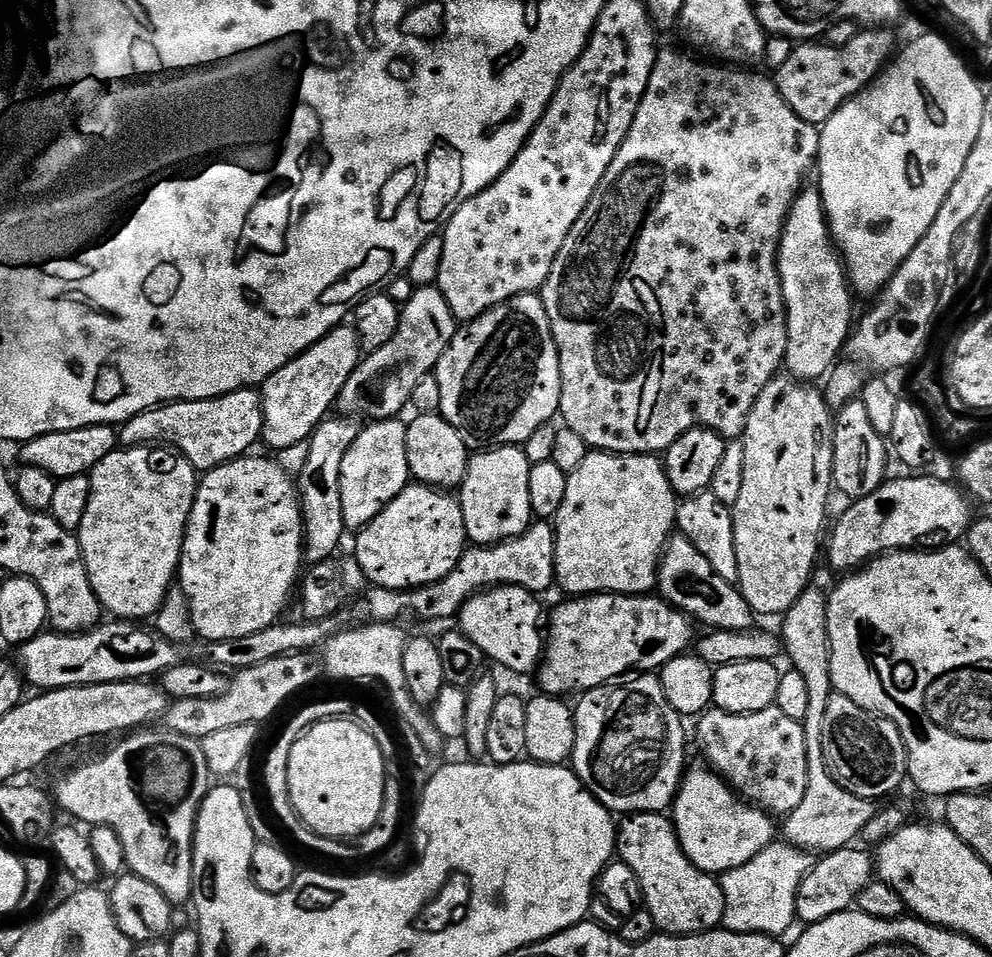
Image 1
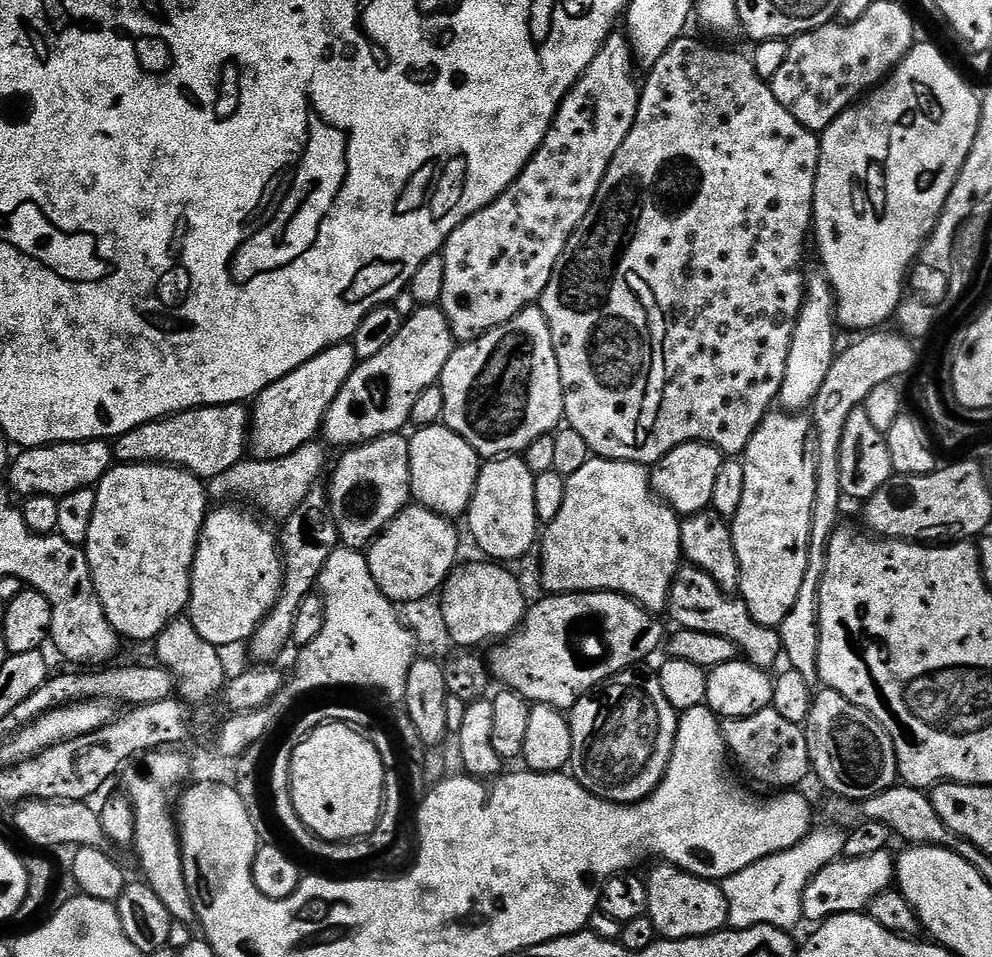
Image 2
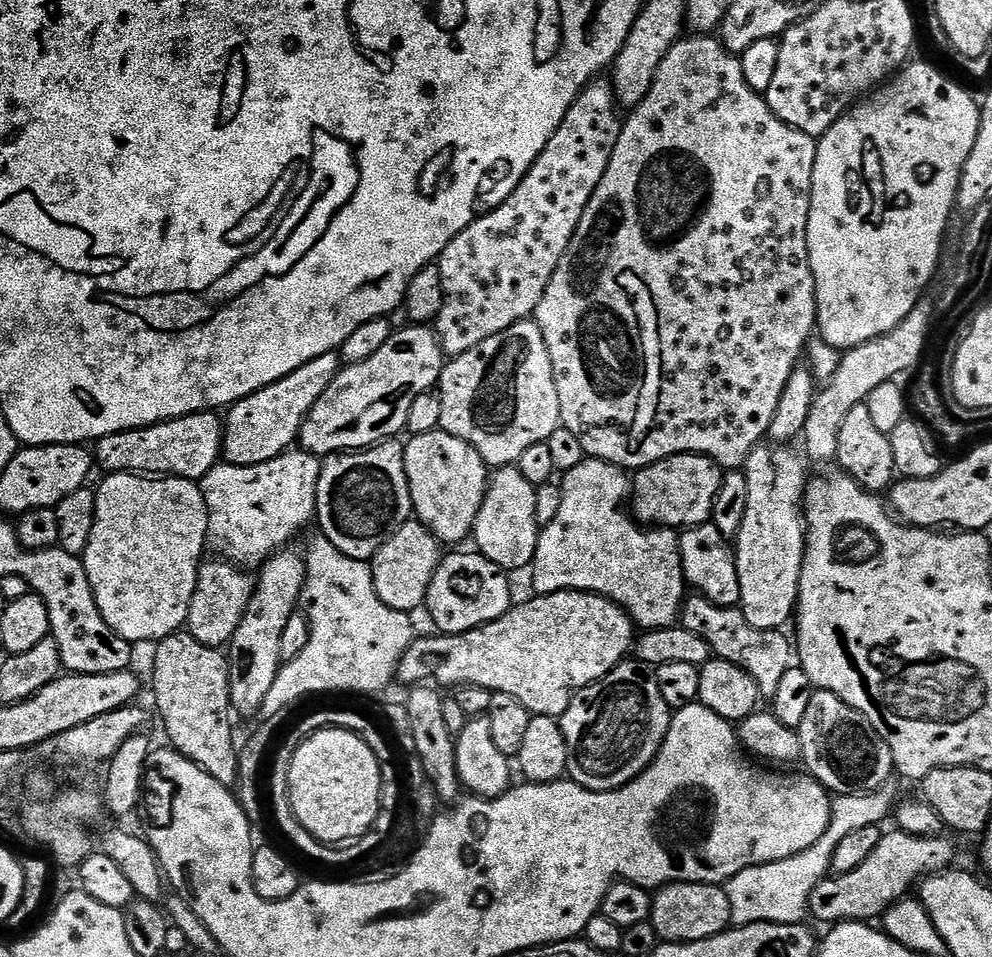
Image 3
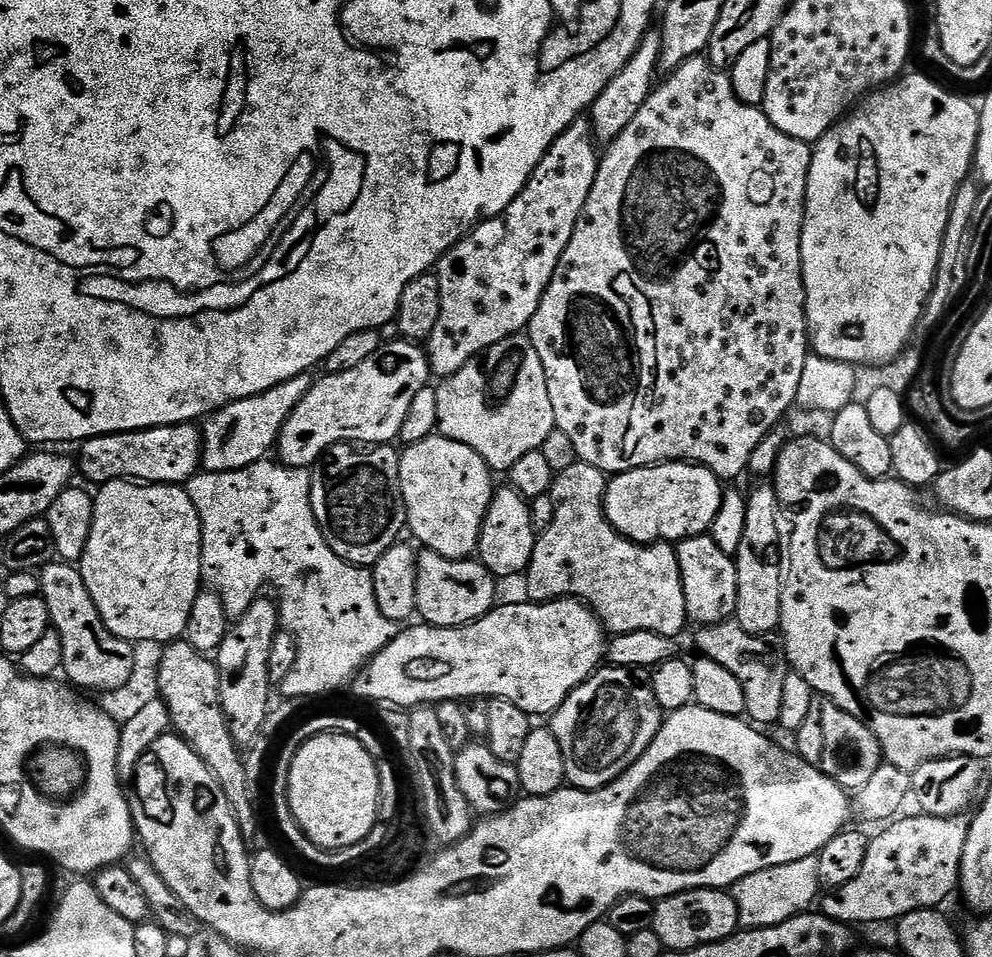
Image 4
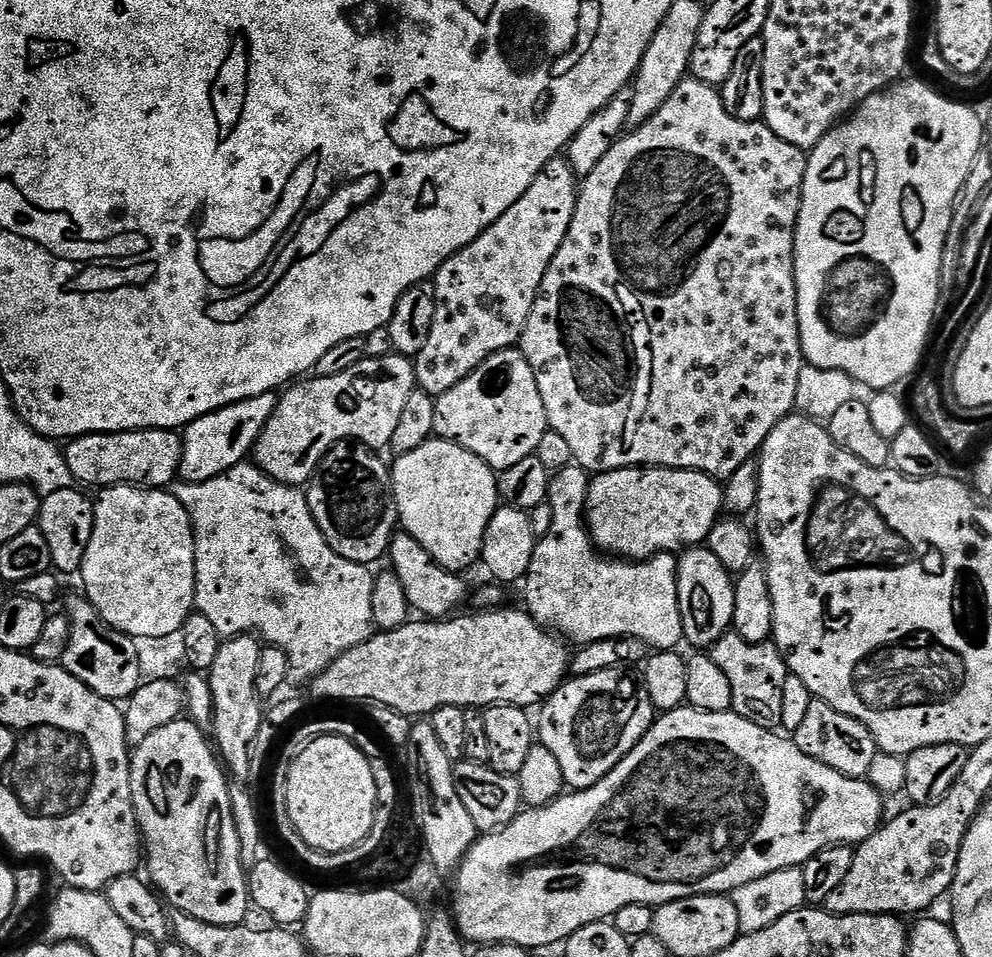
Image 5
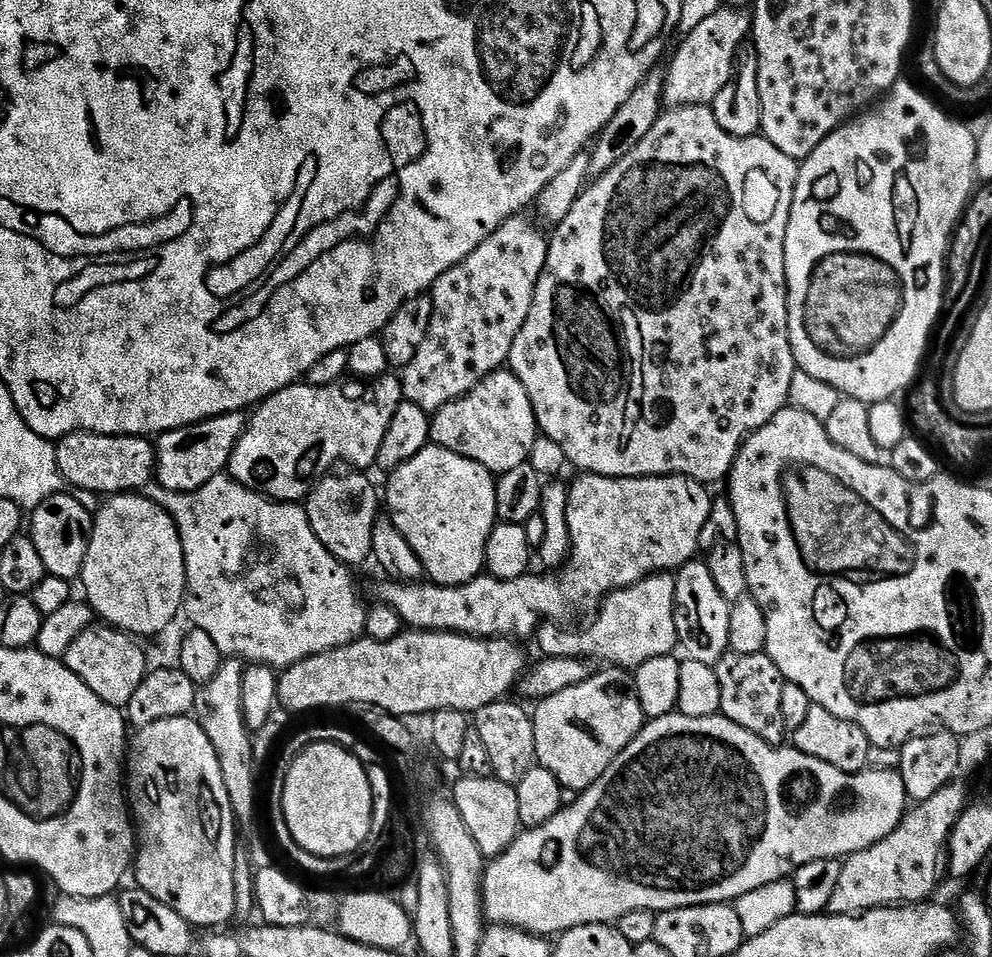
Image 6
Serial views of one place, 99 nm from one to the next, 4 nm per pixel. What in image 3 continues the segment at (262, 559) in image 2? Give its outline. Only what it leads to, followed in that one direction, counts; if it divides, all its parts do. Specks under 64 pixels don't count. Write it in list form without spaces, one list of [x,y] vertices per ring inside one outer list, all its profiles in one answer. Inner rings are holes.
[[[223,558],[215,559],[212,561],[209,559],[200,565],[194,598],[190,602],[188,611],[186,631],[188,635],[198,638],[198,642],[202,642],[206,646],[223,649],[231,644],[234,634],[250,606],[254,580],[253,577],[252,579],[248,577],[251,575],[243,567]]]

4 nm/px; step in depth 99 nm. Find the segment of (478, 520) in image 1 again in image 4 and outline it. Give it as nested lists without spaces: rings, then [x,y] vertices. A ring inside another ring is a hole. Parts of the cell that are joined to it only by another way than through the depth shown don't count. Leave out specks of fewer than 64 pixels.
[[[511,486],[497,487],[492,494],[492,501],[484,515],[480,531],[478,559],[491,570],[497,578],[516,576],[527,573],[528,563],[532,561],[538,533],[532,525],[532,509],[529,501]]]

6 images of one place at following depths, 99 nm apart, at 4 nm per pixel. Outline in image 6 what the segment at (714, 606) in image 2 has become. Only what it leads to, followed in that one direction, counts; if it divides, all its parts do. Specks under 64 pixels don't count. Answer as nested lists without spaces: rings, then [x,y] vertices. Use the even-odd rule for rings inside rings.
[[[729,650],[714,667],[718,674],[718,682],[722,686],[720,712],[723,716],[750,730],[750,734],[762,738],[768,744],[783,745],[786,729],[782,718],[782,690],[786,681],[771,658],[764,652],[738,654]]]

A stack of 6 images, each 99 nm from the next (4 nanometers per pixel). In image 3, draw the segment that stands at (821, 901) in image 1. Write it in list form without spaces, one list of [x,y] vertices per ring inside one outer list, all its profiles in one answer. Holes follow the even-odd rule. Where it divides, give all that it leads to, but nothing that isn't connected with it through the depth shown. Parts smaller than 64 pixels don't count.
[[[899,830],[885,831],[880,837],[878,846],[874,846],[874,854],[870,854],[870,858],[866,858],[866,862],[862,862],[858,870],[850,870],[850,874],[841,876],[829,875],[816,887],[814,894],[810,894],[808,910],[811,919],[821,920],[824,926],[835,926],[841,922],[875,921],[875,916],[876,919],[883,917],[884,911],[889,906],[905,899],[911,893],[908,891],[912,887],[913,891],[925,878],[949,871],[955,865],[952,864],[955,860],[956,848],[944,836],[911,836]]]

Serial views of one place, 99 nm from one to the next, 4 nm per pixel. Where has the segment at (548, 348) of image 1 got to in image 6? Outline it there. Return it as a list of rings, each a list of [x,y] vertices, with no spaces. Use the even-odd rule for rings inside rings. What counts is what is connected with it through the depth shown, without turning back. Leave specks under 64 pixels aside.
[[[510,370],[492,372],[475,384],[465,396],[442,406],[431,417],[431,443],[454,454],[462,454],[493,474],[509,472],[514,466],[528,463],[534,442],[538,439],[536,415],[526,394],[526,386]]]

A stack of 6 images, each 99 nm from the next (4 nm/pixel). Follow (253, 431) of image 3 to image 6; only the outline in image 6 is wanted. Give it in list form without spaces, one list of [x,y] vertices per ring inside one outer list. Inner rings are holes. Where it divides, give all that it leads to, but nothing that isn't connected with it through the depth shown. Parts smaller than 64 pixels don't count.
[[[243,411],[228,412],[225,416],[211,416],[197,424],[187,424],[181,428],[172,428],[155,437],[156,474],[155,479],[166,490],[175,492],[193,492],[210,478],[221,475],[227,469],[230,454],[242,438],[246,427],[246,416]]]

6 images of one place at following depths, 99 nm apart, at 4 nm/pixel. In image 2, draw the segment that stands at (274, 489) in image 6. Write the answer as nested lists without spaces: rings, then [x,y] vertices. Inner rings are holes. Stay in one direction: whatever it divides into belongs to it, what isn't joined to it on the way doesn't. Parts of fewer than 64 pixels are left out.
[[[439,306],[417,307],[409,320],[403,321],[390,346],[385,346],[374,358],[359,361],[350,378],[338,392],[338,398],[324,415],[322,436],[329,445],[355,446],[379,436],[390,436],[412,419],[414,402],[422,390],[439,381],[442,370],[454,347],[450,322]]]

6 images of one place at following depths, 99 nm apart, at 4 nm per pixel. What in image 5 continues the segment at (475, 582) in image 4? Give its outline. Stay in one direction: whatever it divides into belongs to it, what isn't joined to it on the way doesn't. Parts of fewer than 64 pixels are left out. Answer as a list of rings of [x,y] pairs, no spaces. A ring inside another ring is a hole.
[[[400,530],[393,535],[386,556],[389,561],[392,559],[391,571],[395,572],[398,582],[402,582],[402,590],[406,590],[408,606],[413,613],[421,612],[424,618],[448,618],[467,598],[468,584],[464,581],[465,577],[438,566],[438,562],[434,562],[434,558],[422,550],[422,542],[418,542],[418,538],[409,532]]]

